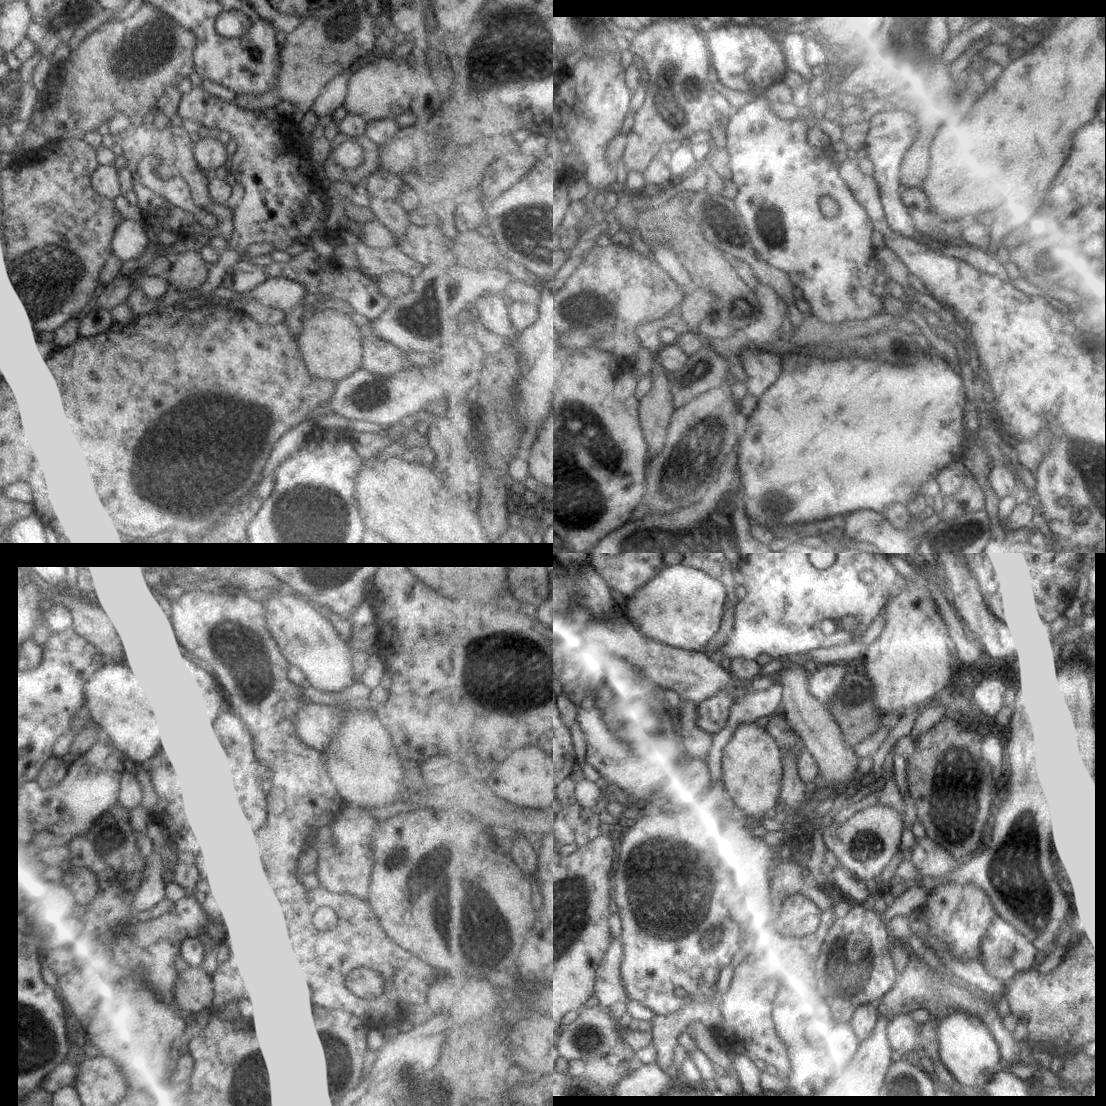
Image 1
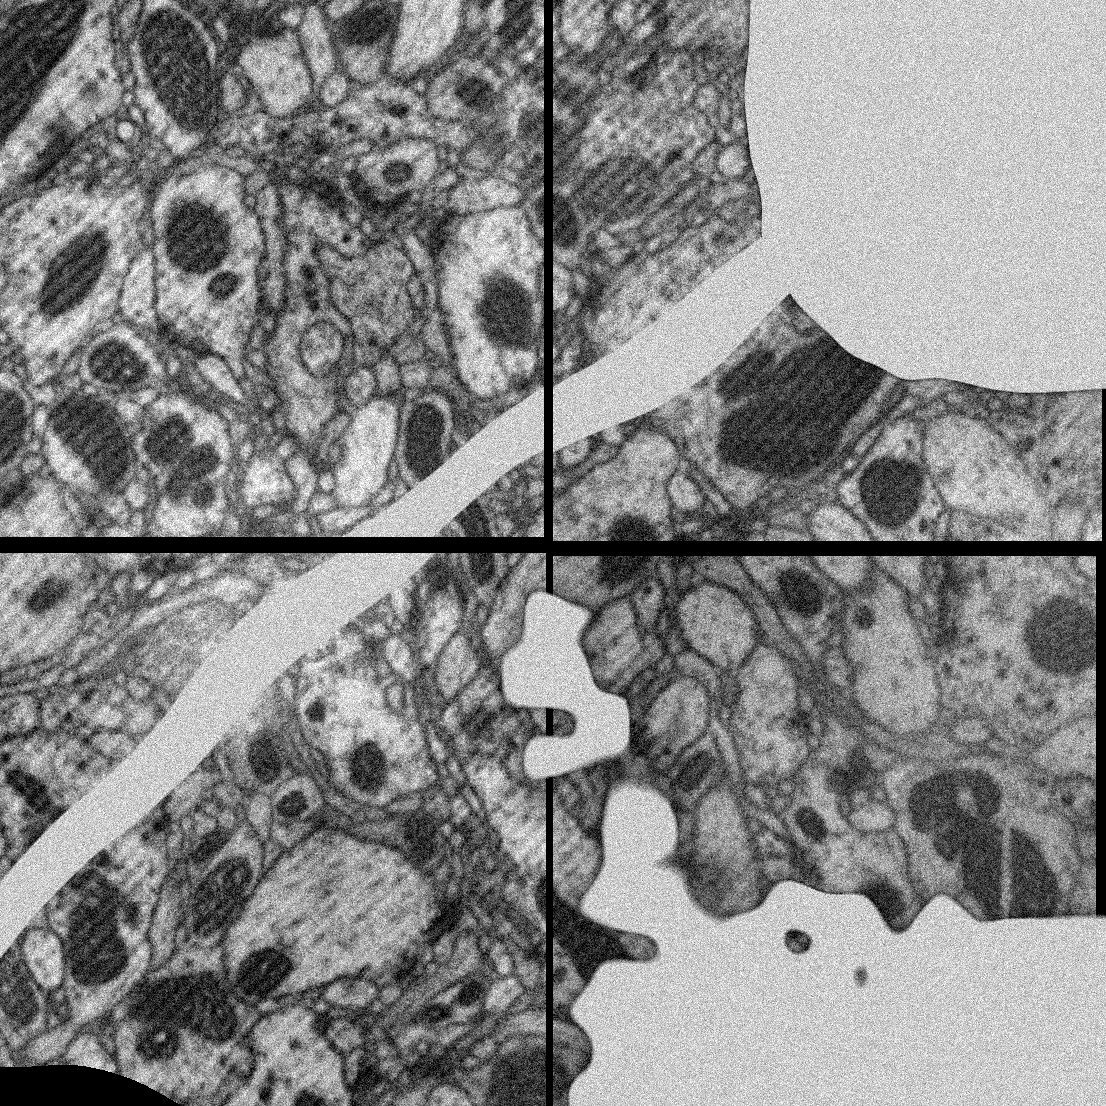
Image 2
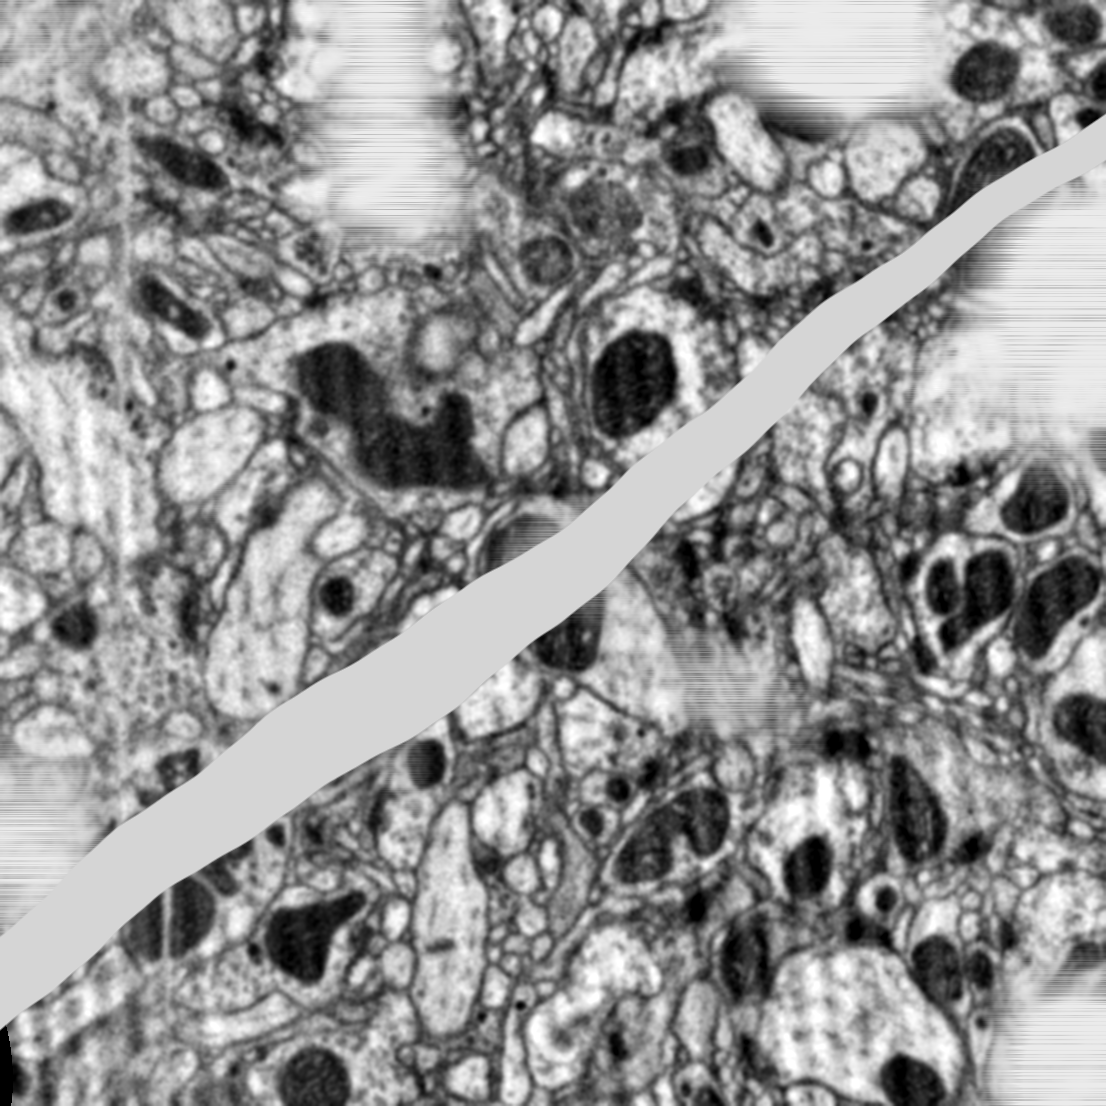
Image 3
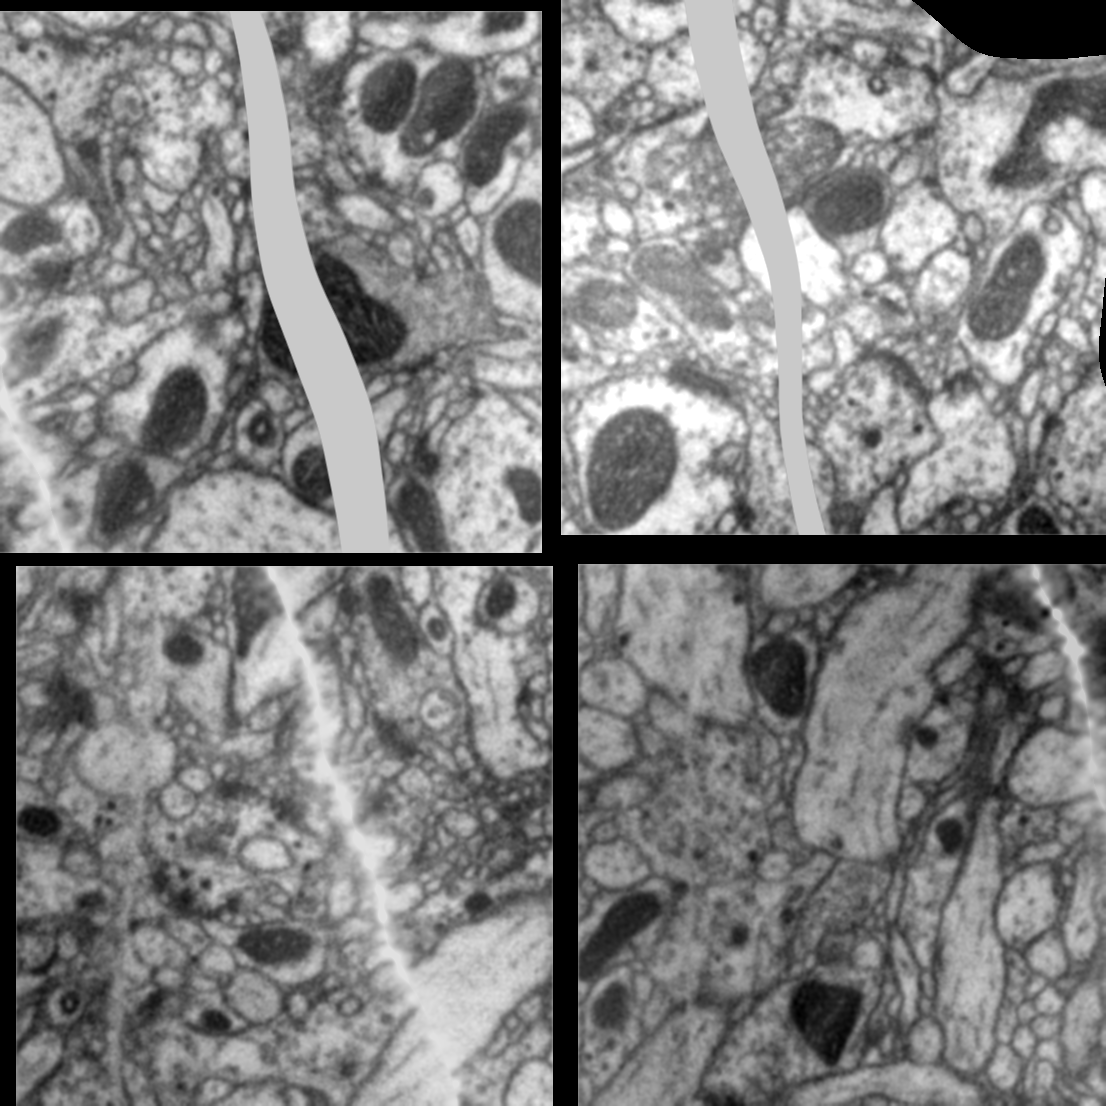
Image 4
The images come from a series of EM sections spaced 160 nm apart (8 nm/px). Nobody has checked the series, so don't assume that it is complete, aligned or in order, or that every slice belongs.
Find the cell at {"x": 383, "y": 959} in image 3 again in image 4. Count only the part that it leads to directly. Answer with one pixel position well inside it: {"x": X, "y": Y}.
{"x": 925, "y": 1042}

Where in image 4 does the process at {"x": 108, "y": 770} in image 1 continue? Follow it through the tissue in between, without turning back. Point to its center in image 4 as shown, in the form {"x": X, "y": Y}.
{"x": 1028, "y": 909}

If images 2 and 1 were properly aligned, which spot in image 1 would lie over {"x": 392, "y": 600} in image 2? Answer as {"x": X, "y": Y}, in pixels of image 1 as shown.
{"x": 836, "y": 122}

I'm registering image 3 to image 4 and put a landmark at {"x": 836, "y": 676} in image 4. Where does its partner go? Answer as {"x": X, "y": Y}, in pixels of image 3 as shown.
{"x": 256, "y": 537}

